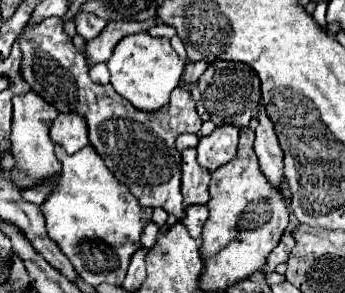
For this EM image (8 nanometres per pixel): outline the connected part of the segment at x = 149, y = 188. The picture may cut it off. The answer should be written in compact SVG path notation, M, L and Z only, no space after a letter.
M52 16L36 24L36 28L24 30L20 36L24 80L60 114L72 112L86 120L92 148L100 154L116 180L126 184L142 206L162 208L180 222L186 216L186 208L180 194L182 158L176 150L176 136L184 132L198 134L202 126L192 94L178 86L164 108L154 112L136 110L128 100L118 96L110 84L100 86L90 80L84 54L74 48L72 38L66 36L62 26L62 18Z

